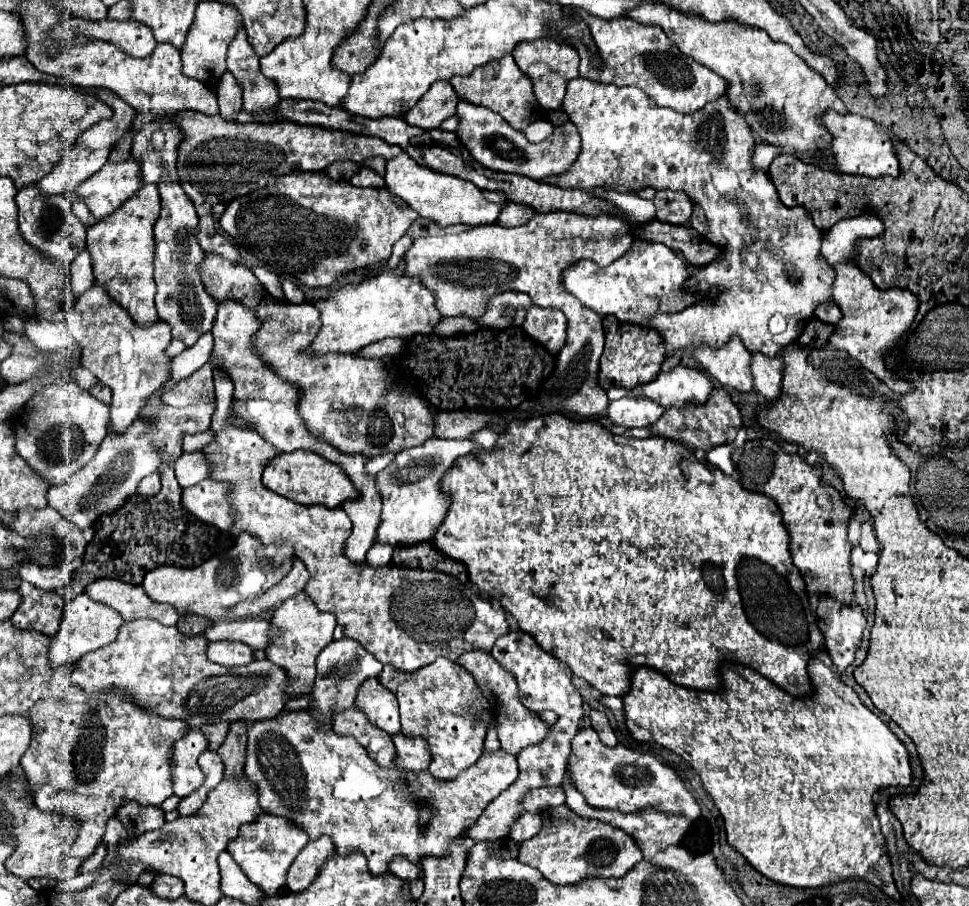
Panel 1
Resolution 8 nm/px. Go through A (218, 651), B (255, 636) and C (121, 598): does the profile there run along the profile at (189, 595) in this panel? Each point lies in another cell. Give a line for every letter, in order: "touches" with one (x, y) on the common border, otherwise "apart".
A: apart
B: touches (219, 619)
C: touches (159, 602)

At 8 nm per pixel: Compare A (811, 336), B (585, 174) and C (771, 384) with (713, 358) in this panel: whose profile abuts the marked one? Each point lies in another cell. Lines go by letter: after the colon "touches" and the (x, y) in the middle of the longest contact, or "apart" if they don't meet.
A: apart
B: touches (724, 345)
C: touches (750, 370)

